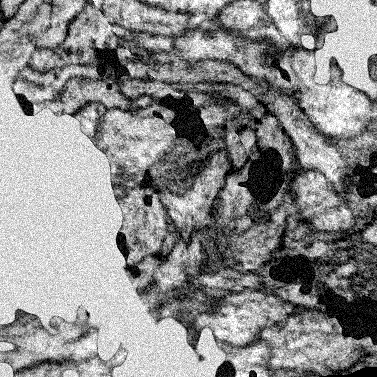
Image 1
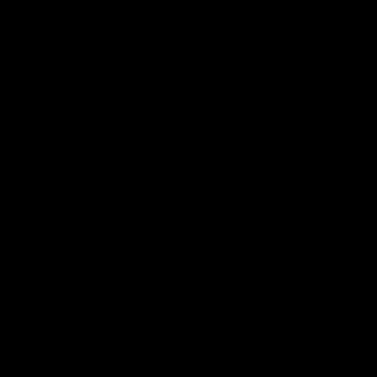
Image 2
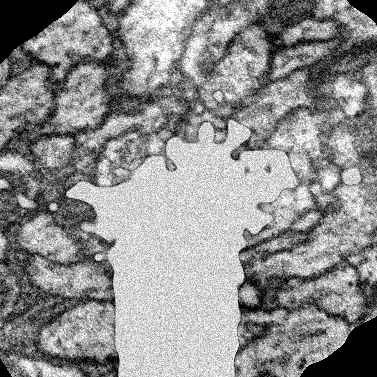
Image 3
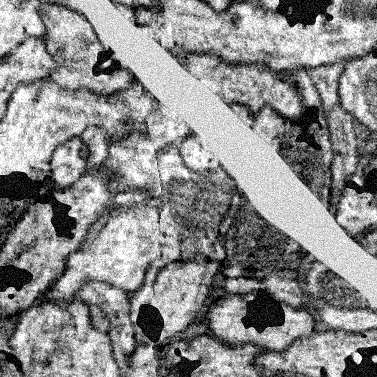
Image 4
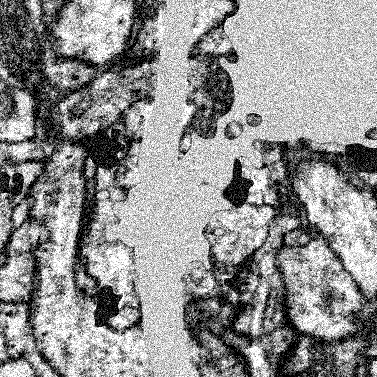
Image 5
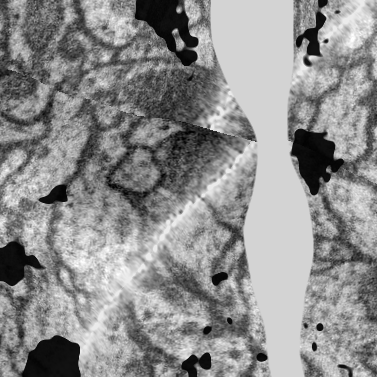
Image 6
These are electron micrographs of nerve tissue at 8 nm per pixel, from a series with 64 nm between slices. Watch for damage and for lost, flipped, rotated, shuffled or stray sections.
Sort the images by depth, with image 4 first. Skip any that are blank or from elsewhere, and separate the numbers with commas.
4, 6, 5, 3, 1

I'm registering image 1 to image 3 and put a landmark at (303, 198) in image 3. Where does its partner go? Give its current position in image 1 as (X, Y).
(118, 120)

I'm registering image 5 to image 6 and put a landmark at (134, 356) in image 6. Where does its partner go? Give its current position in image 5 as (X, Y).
(207, 360)

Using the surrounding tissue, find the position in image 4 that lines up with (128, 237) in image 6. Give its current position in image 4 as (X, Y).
(142, 182)

